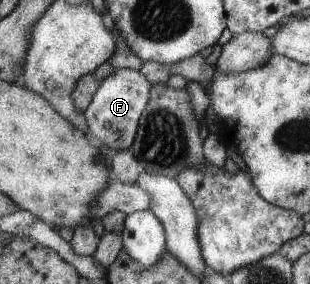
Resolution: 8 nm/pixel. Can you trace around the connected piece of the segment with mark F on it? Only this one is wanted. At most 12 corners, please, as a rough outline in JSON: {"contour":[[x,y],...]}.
{"contour":[[117,68],[84,110],[89,136],[128,150],[150,98],[142,71]]}

